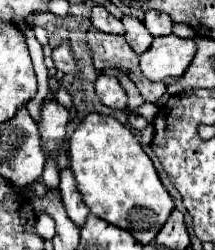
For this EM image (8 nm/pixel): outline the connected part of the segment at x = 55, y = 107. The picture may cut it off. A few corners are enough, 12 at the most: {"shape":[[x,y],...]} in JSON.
{"shape":[[54,98],[40,104],[38,132],[46,158],[68,168],[68,108]]}

